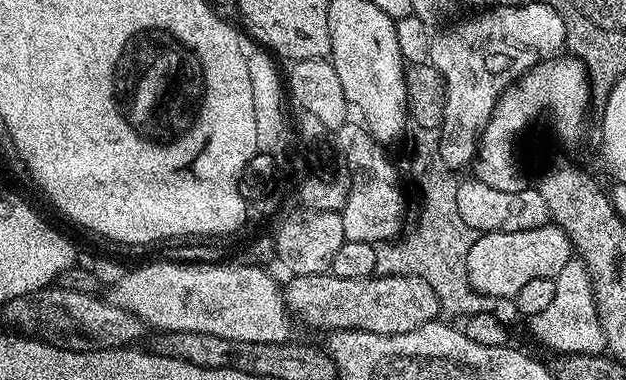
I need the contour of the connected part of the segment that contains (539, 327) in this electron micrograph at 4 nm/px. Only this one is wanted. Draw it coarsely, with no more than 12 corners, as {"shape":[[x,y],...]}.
{"shape":[[582,259],[554,278],[553,302],[530,316],[560,356],[601,355],[607,338]]}

